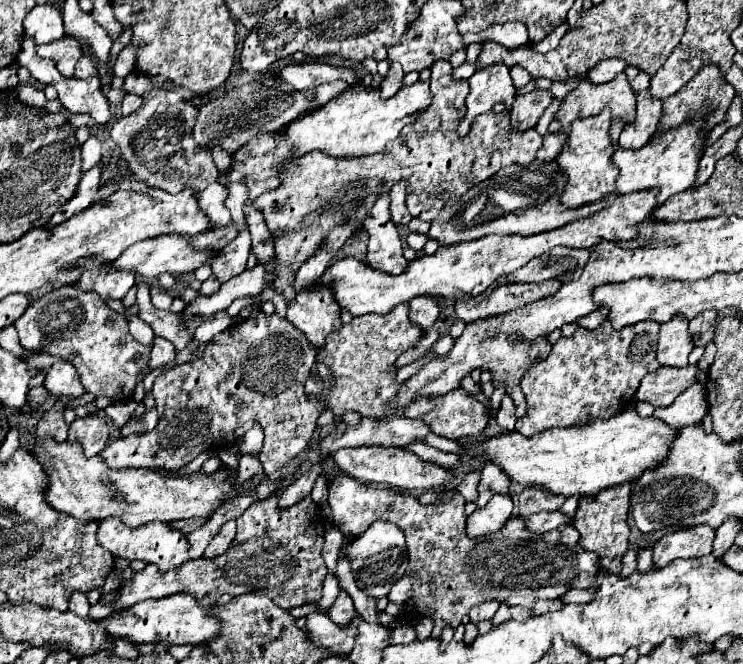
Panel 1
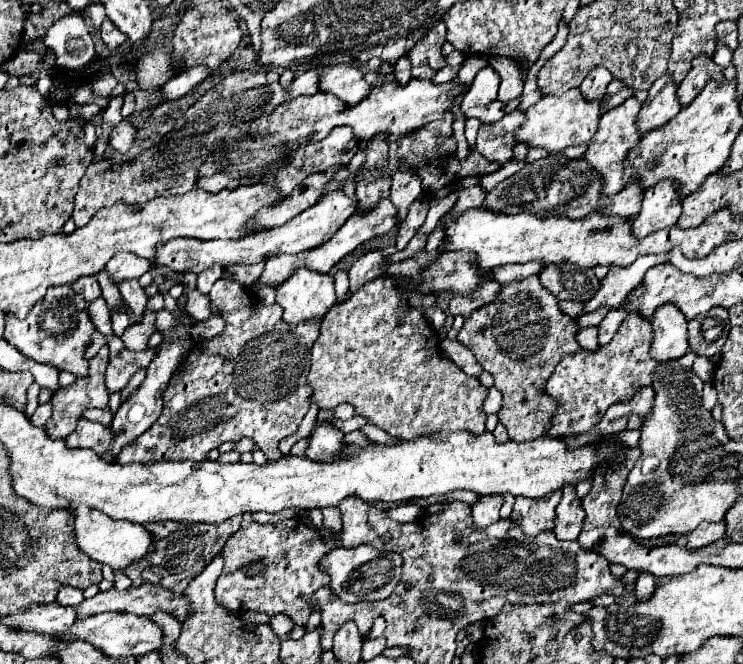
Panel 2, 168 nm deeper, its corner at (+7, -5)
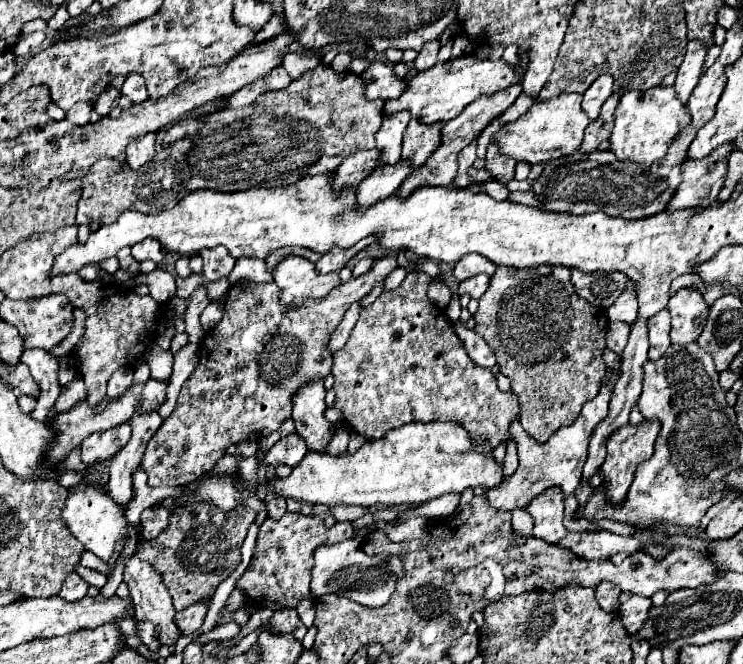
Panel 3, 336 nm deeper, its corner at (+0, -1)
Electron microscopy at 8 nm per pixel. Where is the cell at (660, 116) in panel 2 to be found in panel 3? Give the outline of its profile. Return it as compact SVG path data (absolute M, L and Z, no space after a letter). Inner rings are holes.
M689 41L685 59L683 59L681 67L677 69L677 79L673 83L675 93L679 95L681 103L685 103L691 97L691 91L695 89L695 85L701 77L701 65L705 61L705 55L707 55L707 47L703 47L703 43Z

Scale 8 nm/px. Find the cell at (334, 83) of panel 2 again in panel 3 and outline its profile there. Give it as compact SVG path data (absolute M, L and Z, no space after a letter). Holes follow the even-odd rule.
M371 63L359 77L365 83L367 99L397 99L405 89L405 81L397 79L387 63Z

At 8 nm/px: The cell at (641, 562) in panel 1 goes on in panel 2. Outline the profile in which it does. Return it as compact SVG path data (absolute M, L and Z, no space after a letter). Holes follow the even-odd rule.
M640 573L638 581L636 581L636 599L638 601L648 601L652 597L652 593L656 591L656 583L660 579L656 579L654 575L648 573Z

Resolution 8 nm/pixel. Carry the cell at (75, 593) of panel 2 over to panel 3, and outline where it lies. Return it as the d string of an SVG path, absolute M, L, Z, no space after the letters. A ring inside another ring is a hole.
M71 573L71 575L67 575L67 579L59 591L59 597L67 599L67 601L77 601L87 595L87 589L89 589L89 585L77 573Z

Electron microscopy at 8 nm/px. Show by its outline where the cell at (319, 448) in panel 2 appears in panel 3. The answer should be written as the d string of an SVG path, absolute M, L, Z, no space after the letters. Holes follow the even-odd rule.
M321 379L301 385L293 397L293 423L297 435L305 439L311 451L325 451L335 433L333 425L325 419L325 409L325 387Z

